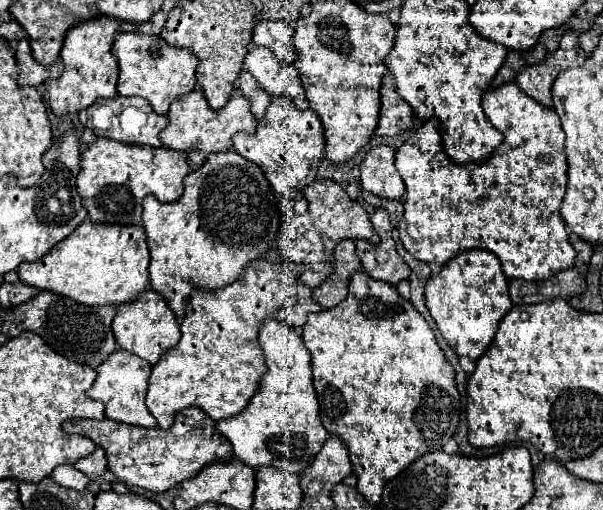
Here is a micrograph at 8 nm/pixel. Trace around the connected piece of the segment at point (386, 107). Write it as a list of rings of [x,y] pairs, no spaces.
[[[385,73],[381,83],[381,111],[375,133],[377,135],[399,135],[413,125],[413,109],[397,95],[393,79]]]

